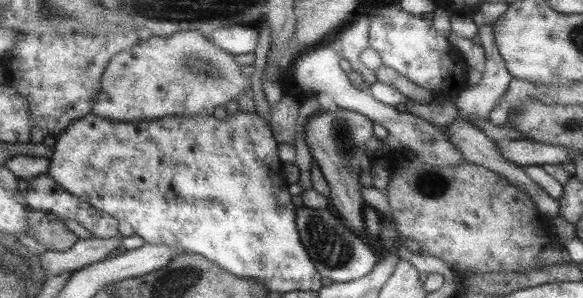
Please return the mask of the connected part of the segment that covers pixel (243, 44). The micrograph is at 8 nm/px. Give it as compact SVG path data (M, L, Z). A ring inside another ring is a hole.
M232 25L207 32L208 38L235 55L254 53L259 31L253 26Z

